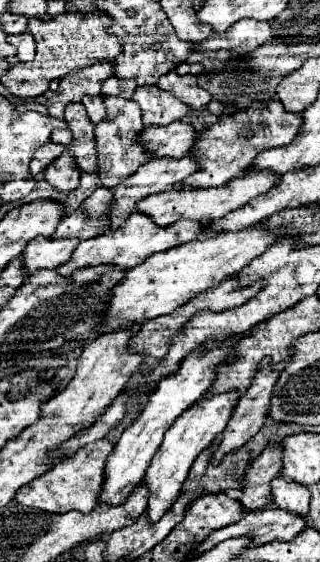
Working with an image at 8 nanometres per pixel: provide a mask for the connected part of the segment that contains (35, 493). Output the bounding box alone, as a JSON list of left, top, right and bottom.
[16,439,114,513]

